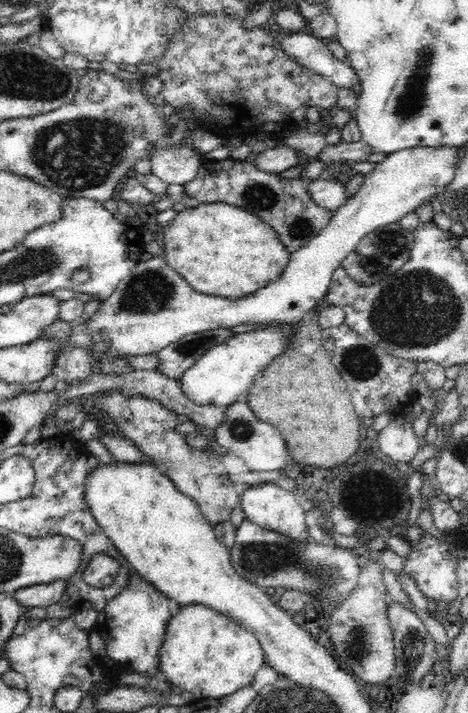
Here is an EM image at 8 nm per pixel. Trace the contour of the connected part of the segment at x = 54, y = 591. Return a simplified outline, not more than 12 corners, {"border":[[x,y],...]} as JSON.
{"border":[[66,581],[15,592],[20,606],[46,608],[62,599]]}

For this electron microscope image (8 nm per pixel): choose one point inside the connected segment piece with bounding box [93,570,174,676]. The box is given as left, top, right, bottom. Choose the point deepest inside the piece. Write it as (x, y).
(133, 624)

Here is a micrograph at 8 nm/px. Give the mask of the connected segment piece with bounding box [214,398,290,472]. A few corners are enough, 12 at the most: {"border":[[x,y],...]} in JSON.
{"border":[[246,398],[226,405],[217,443],[251,471],[290,468],[286,440]]}

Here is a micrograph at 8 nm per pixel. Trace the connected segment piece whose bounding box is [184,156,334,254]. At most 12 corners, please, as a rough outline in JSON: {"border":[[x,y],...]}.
{"border":[[203,156],[187,196],[254,213],[290,254],[334,214],[309,180]]}

